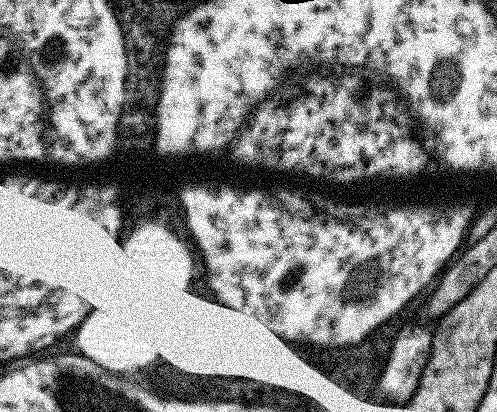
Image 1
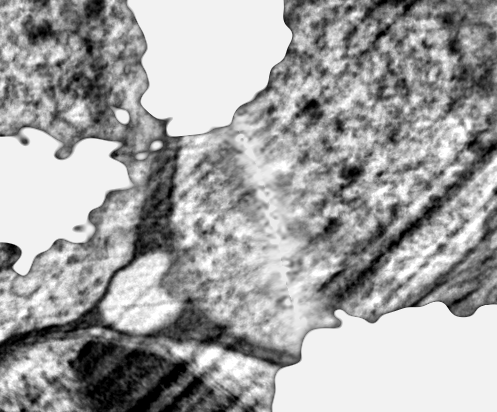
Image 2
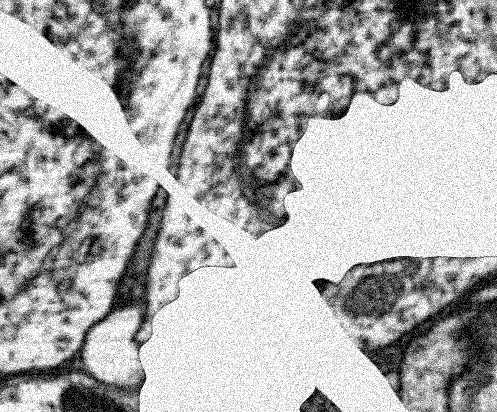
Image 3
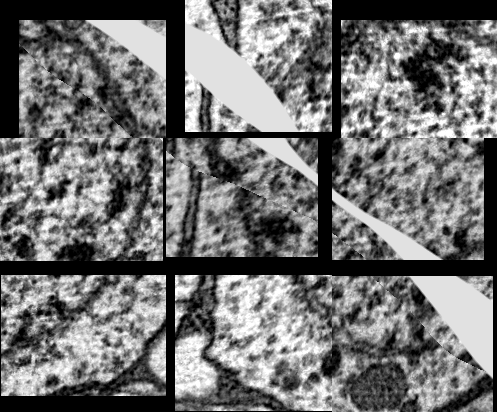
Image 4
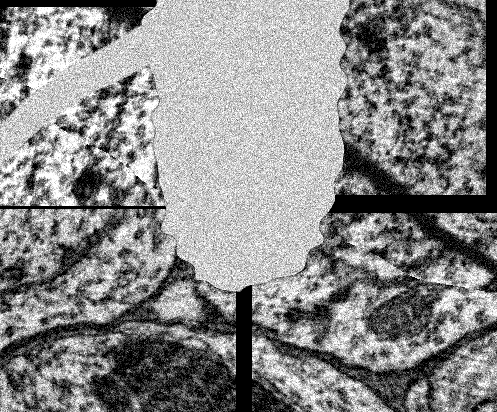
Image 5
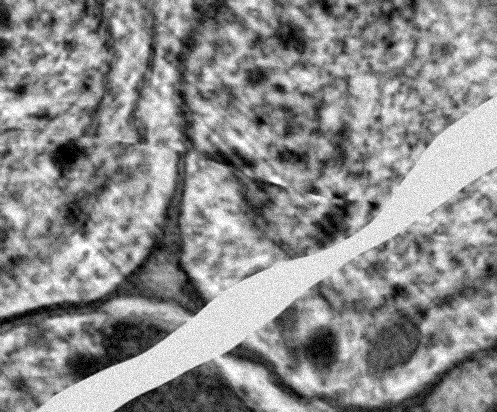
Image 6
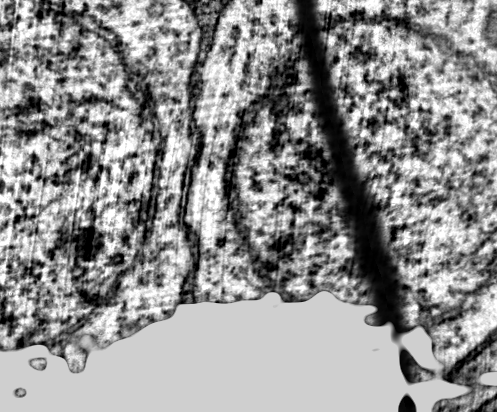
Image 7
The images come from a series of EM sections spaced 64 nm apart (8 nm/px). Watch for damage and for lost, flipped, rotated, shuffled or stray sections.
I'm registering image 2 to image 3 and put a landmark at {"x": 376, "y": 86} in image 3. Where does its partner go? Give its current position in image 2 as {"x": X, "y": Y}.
{"x": 344, "y": 83}

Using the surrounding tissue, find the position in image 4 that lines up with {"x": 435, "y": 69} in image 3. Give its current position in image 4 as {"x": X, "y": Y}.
{"x": 440, "y": 128}

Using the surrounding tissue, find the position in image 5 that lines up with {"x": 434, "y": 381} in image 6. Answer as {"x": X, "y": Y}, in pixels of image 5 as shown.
{"x": 443, "y": 357}

